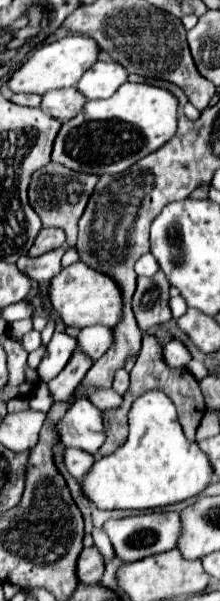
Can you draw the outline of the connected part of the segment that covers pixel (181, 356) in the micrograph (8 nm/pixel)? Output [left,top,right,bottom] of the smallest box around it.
[163,340,191,368]

